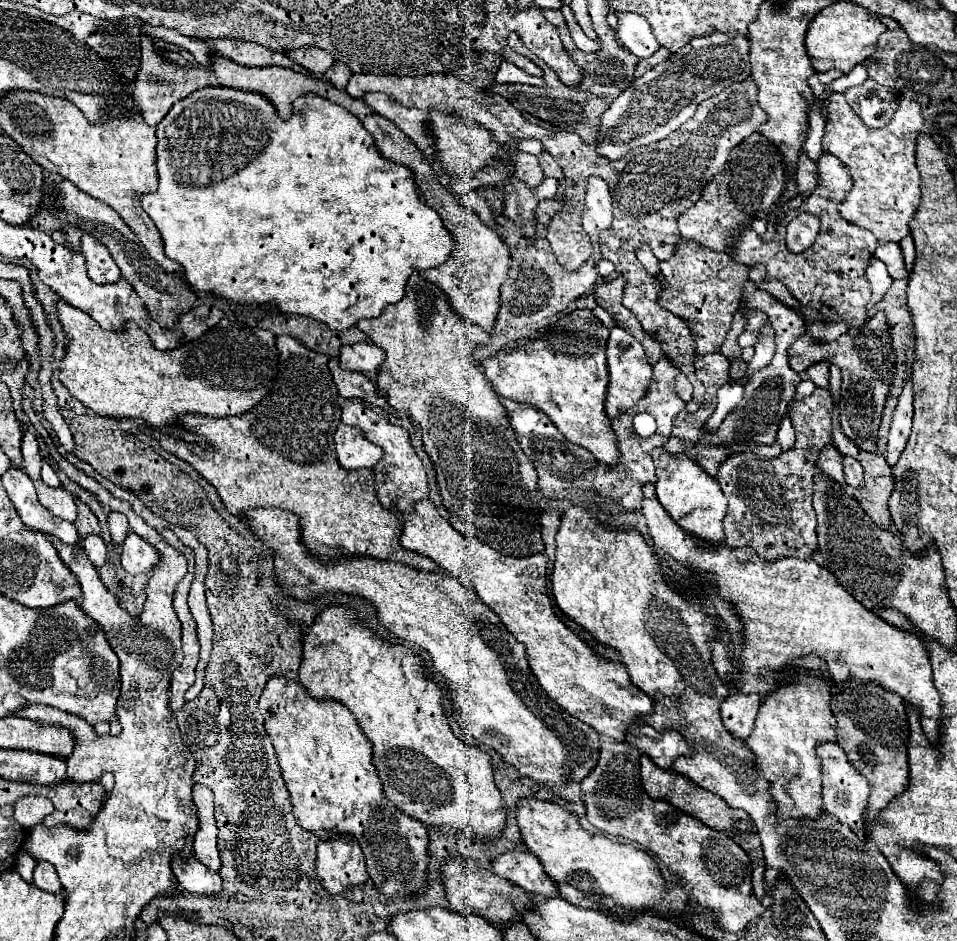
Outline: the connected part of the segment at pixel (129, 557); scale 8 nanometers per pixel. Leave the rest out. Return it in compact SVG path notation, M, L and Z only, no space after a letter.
M128 532L128 538L122 544L122 558L120 558L124 570L132 576L150 572L160 562L160 552L152 548L142 536L136 536L134 532Z

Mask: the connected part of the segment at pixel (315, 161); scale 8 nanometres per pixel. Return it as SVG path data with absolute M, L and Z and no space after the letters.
M218 86L200 88L200 92L192 92L192 96L176 102L176 106L158 124L156 136L156 166L160 172L160 186L158 192L142 196L142 208L162 234L166 256L184 266L186 282L198 292L214 292L236 304L270 304L284 314L316 318L326 322L332 330L346 330L362 318L380 316L386 304L394 304L404 298L404 288L412 272L440 266L456 248L456 242L448 228L442 224L440 214L426 204L424 196L420 196L420 188L416 188L412 170L402 164L384 160L384 156L376 152L372 136L360 128L360 120L356 120L356 116L312 92L300 96L294 102L292 116L284 120L278 116L276 106L266 96L260 96L260 92L240 92L238 88Z

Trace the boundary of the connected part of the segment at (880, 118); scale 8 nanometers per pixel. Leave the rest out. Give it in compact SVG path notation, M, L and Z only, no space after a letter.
M866 80L860 86L854 86L844 92L852 110L862 118L862 122L870 128L884 128L898 108L898 92L892 88L884 88L874 80Z

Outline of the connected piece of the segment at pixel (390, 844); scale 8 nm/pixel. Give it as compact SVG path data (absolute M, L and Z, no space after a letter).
M272 676L272 680L268 680L268 684L264 686L264 692L262 692L260 700L258 700L258 708L260 708L262 716L264 716L264 726L266 726L268 736L272 736L272 738L276 740L276 756L278 756L278 764L280 764L280 768L282 768L284 784L286 784L286 788L288 788L288 792L290 792L290 800L292 800L292 806L294 806L292 814L296 816L296 822L298 822L302 828L314 832L318 838L330 838L330 836L334 836L334 834L354 834L354 836L358 838L360 846L362 846L362 852L364 852L364 858L366 858L368 874L370 874L374 886L380 888L382 894L386 894L386 896L404 896L404 894L406 894L406 896L412 896L412 894L422 894L424 888L426 888L426 870L424 870L424 868L426 868L426 864L428 864L428 856L426 856L428 830L426 830L426 826L424 826L422 822L418 822L418 820L414 820L414 818L402 814L398 808L394 808L392 802L388 802L388 798L384 798L382 782L380 782L380 778L378 778L378 774L376 774L376 768L372 766L372 746L370 746L368 738L362 734L362 730L358 728L358 722L356 722L356 718L350 714L350 710L348 710L346 706L342 706L340 702L334 702L334 700L316 700L316 698L308 696L308 690L306 690L302 684L298 684L298 682L294 682L294 680L288 680L288 678L284 678L284 676Z

